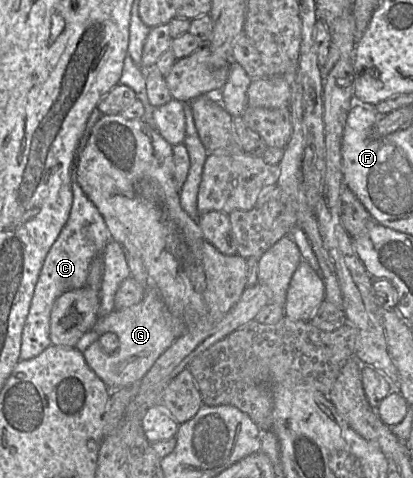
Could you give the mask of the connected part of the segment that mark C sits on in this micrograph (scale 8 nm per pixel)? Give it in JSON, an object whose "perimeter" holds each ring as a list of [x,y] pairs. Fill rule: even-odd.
{"perimeter":[[[75,158],[72,164],[71,179],[73,202],[70,215],[58,238],[50,248],[36,283],[22,330],[20,360],[34,358],[51,345],[50,314],[54,302],[67,291],[87,286],[91,262],[98,254],[103,253],[105,246],[111,239],[102,215],[75,180]]]}

